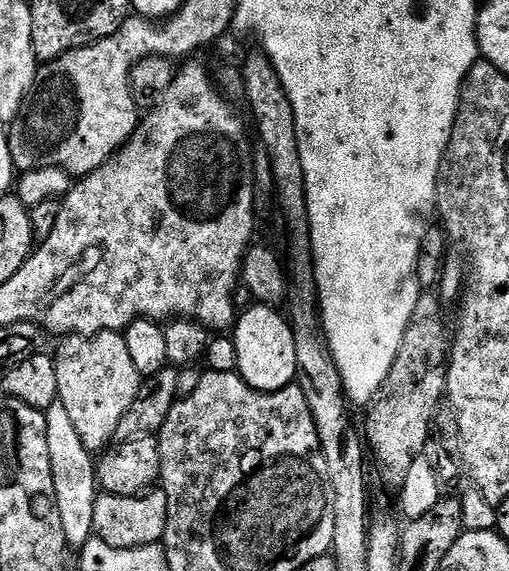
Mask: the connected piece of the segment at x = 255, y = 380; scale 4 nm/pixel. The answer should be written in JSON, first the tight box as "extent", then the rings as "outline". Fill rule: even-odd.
{"extent":[233,304,299,394],"outline":[[[251,304],[244,314],[242,311],[238,315],[233,327],[239,377],[244,378],[254,390],[263,390],[267,394],[292,385],[299,373],[297,348],[291,324],[284,315],[282,318],[279,313],[278,309],[270,306]]]}

